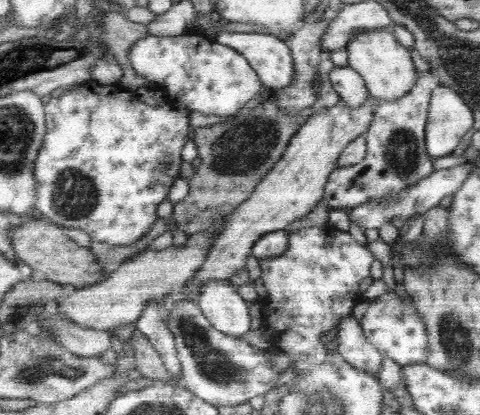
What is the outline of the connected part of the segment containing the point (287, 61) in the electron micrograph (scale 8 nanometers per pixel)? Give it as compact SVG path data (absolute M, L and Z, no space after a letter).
M222 31L214 41L240 51L264 86L278 90L294 80L294 59L288 42L274 35Z

